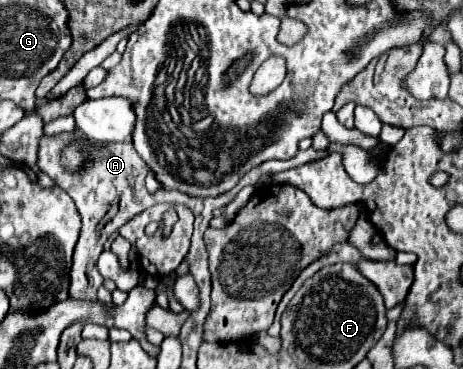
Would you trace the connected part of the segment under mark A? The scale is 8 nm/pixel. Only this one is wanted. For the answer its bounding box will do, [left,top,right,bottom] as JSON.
[37,132,171,302]

